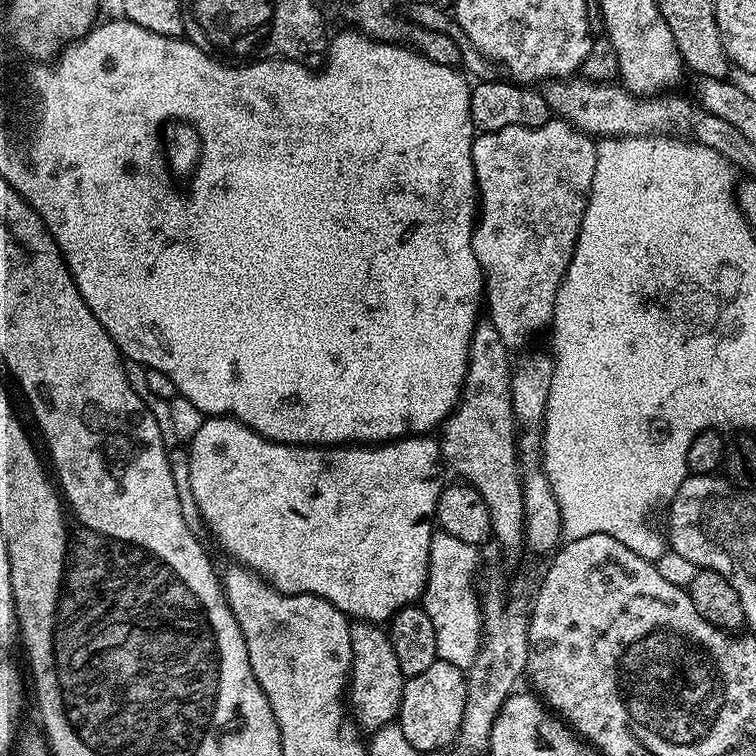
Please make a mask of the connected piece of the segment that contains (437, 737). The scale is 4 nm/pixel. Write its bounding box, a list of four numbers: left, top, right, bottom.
[398,658,467,754]

